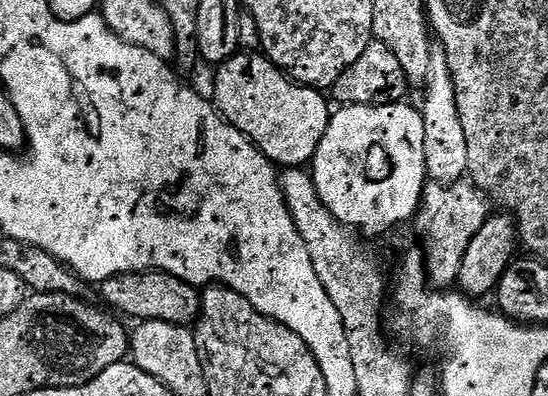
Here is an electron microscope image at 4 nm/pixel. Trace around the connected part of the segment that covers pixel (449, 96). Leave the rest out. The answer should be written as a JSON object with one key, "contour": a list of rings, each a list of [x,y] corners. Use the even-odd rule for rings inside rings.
{"contour":[[[431,46],[431,65],[424,87],[424,103],[420,112],[424,119],[424,157],[427,178],[441,185],[459,184],[469,172],[468,139],[464,125],[460,121],[456,105],[455,84],[452,83],[451,69],[448,67],[447,53],[442,46]]]}

